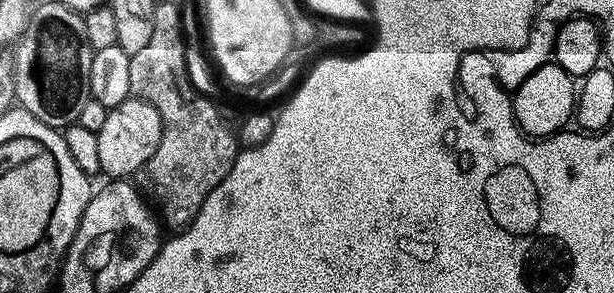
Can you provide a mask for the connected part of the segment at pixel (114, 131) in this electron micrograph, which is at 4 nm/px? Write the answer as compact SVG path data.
M132 97L106 112L103 124L97 127L97 155L100 157L100 172L112 175L112 180L123 181L143 170L153 157L163 136L164 121L159 108L146 97Z

